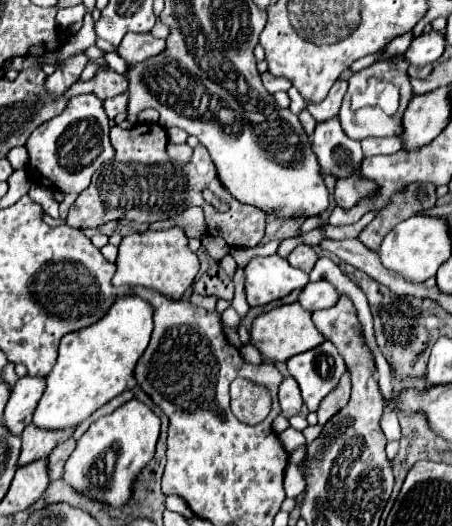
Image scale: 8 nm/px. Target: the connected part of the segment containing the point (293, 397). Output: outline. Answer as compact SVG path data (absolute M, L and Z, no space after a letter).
M286 377L280 385L280 405L282 405L282 413L290 419L292 415L296 415L302 407L302 395L300 395L300 389L298 389L298 383L296 379L292 377Z

